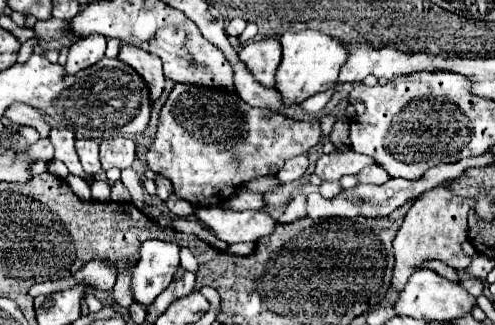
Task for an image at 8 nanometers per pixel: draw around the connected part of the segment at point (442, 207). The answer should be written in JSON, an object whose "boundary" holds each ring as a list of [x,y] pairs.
{"boundary":[[[437,185],[421,193],[413,207],[407,211],[405,221],[393,241],[395,251],[395,269],[393,269],[393,289],[401,291],[407,279],[421,267],[421,263],[439,259],[453,269],[465,269],[471,263],[471,257],[463,257],[461,243],[467,239],[467,213],[469,207],[463,205],[463,199],[453,195],[449,185]]]}

